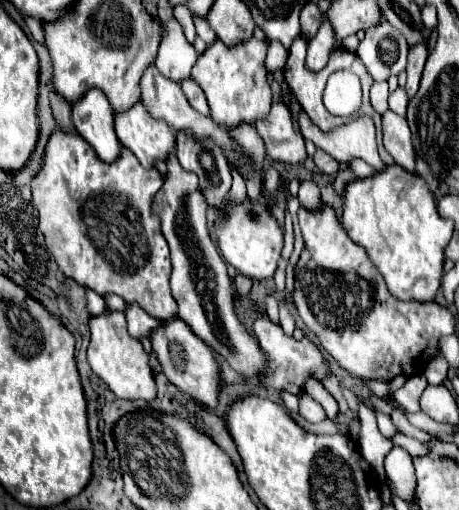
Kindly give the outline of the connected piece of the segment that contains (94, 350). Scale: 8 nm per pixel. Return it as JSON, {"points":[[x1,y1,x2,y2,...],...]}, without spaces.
{"points":[[111,312,107,316,93,316,89,320,91,344,87,350,87,360,91,370,109,386,109,390,123,400,147,400,151,402,157,394,153,372,149,366,149,356,141,342,129,336,125,314]]}

